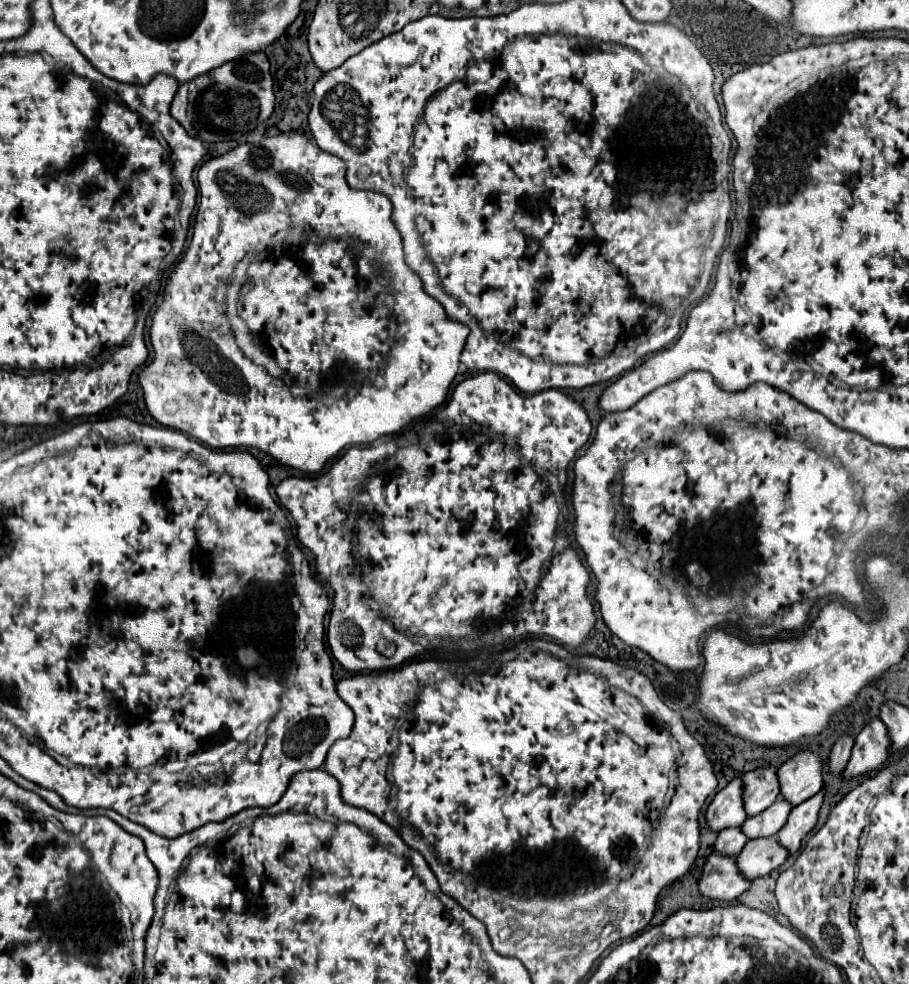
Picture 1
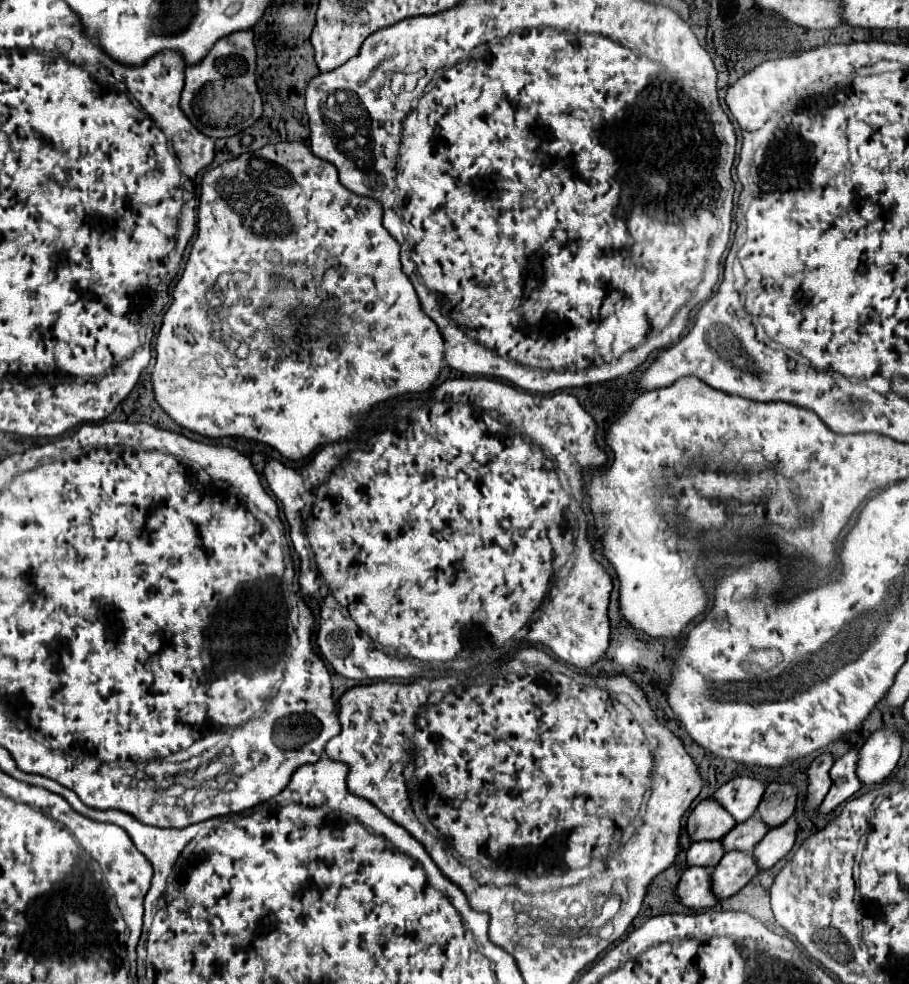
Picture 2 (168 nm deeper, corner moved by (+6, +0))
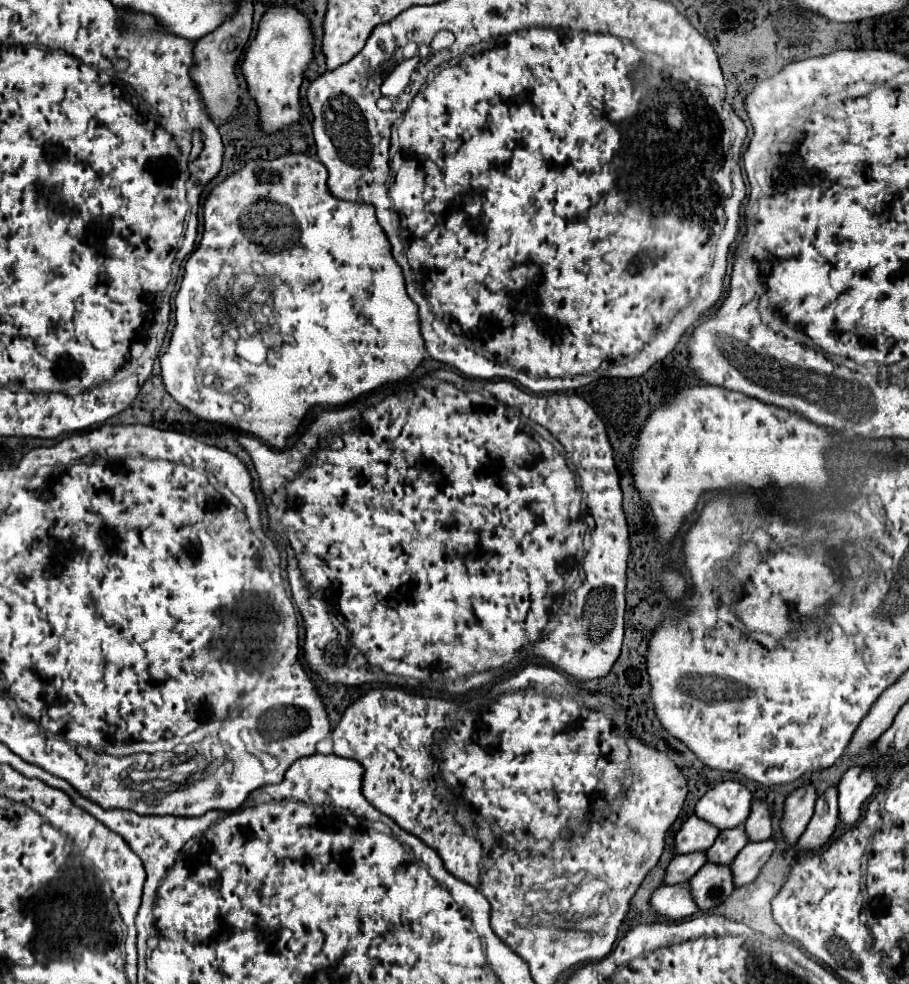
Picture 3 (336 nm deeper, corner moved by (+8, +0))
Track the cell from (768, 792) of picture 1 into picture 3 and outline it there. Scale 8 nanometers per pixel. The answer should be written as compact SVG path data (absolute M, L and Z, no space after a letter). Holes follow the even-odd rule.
M728 780L708 790L696 804L696 816L704 822L712 822L718 830L736 828L746 822L750 814L752 794L740 782Z

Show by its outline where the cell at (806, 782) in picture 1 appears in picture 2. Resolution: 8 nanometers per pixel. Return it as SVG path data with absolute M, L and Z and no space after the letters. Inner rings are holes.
M772 782L766 788L766 794L758 806L758 816L770 826L778 826L794 814L798 802L798 788L794 784Z

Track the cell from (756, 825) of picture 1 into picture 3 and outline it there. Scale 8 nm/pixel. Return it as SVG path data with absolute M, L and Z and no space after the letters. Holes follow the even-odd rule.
M744 826L722 830L714 842L712 848L708 848L708 862L712 864L730 864L736 854L748 844L748 836L744 832Z

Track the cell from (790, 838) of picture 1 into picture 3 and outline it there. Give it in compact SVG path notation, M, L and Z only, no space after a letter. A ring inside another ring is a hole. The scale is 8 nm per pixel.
M772 840L746 844L746 848L730 864L732 880L734 880L736 888L740 888L744 884L750 884L758 876L760 868L768 862L772 852L774 852L774 842Z

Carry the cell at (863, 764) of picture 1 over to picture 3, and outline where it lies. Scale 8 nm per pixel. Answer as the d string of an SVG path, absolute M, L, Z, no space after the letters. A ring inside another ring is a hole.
M832 786L816 800L814 816L812 816L806 832L800 836L798 848L800 850L822 848L834 834L836 824L838 824L838 790Z

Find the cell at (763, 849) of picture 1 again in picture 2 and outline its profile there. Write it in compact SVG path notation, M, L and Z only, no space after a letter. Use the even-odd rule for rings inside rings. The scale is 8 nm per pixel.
M738 850L726 852L720 864L712 870L714 894L718 896L718 900L736 894L758 874L758 870L760 868L752 852L738 852Z

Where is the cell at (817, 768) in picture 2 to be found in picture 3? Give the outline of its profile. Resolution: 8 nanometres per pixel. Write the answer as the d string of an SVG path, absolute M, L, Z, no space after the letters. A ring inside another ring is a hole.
M812 784L798 788L792 792L784 802L784 816L780 820L782 836L788 846L794 846L802 832L806 830L812 814L814 814L814 802L816 802L816 790Z

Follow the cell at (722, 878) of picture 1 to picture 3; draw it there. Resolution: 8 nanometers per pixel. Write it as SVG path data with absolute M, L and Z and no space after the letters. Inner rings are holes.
M680 884L660 886L650 896L650 906L654 908L654 912L658 912L660 916L670 918L670 920L690 918L692 914L698 912L698 906L692 900L688 884L684 884L684 886L680 886Z

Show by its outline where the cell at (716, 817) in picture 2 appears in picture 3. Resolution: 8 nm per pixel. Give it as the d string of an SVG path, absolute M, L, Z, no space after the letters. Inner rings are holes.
M690 816L682 828L678 830L676 838L674 838L674 848L676 854L688 854L688 852L706 852L716 836L720 834L720 830L696 816Z

